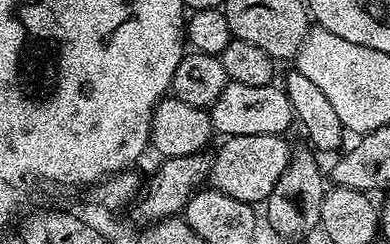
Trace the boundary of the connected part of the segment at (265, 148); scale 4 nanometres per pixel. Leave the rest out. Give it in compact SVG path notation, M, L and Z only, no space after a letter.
M257 135L256 137L229 136L226 143L213 156L209 182L213 190L224 193L228 197L236 197L236 201L244 201L251 205L265 204L272 193L276 181L284 173L292 154L292 147L280 135Z

